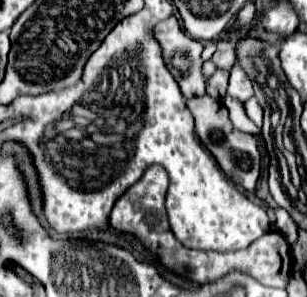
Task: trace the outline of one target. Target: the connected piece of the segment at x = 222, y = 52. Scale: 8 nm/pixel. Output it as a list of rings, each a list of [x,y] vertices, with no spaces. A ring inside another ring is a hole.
[[[219,40],[217,42],[217,52],[213,54],[213,64],[217,66],[217,68],[221,68],[221,70],[225,70],[225,72],[229,72],[231,70],[231,66],[235,64],[235,46],[233,46],[233,42],[229,42],[229,40]]]

